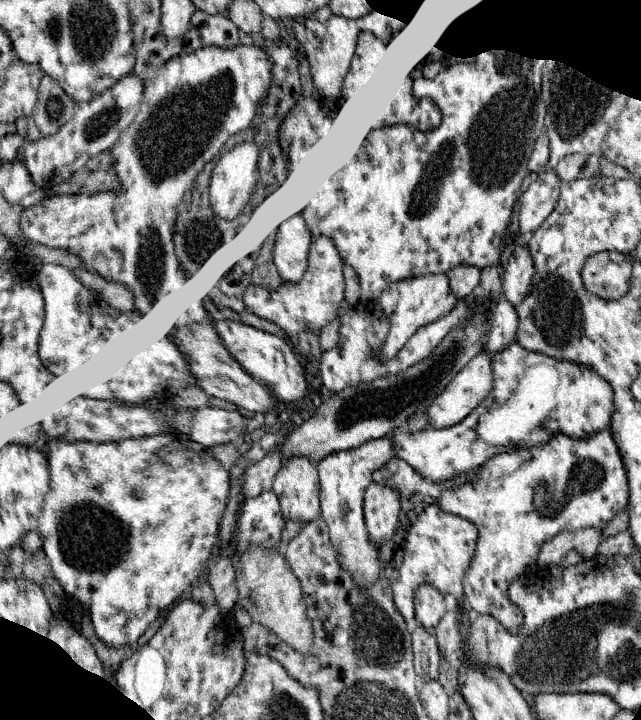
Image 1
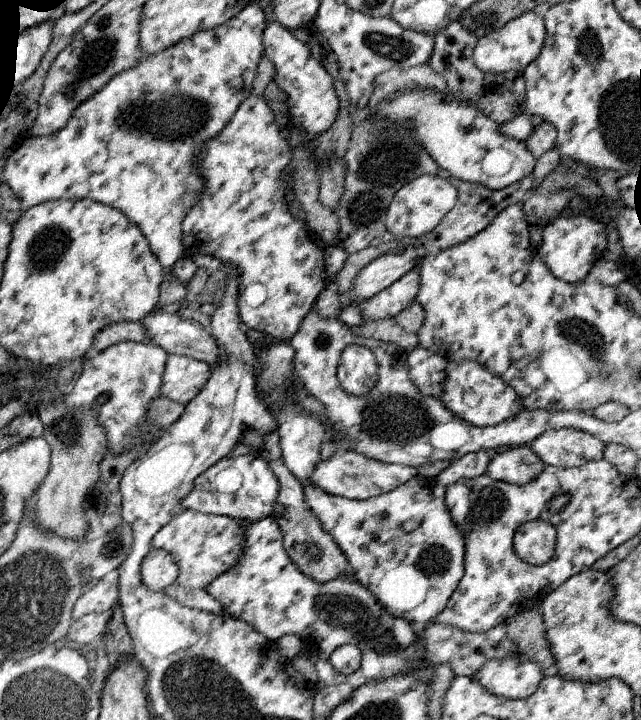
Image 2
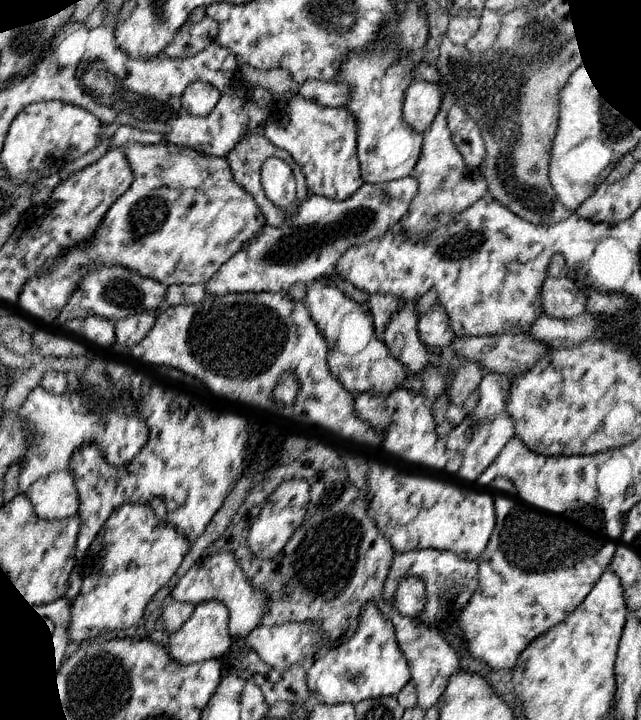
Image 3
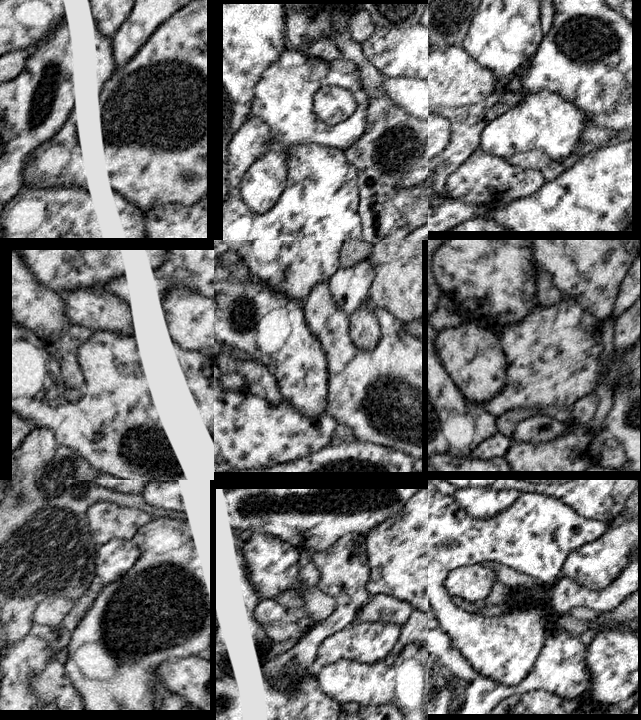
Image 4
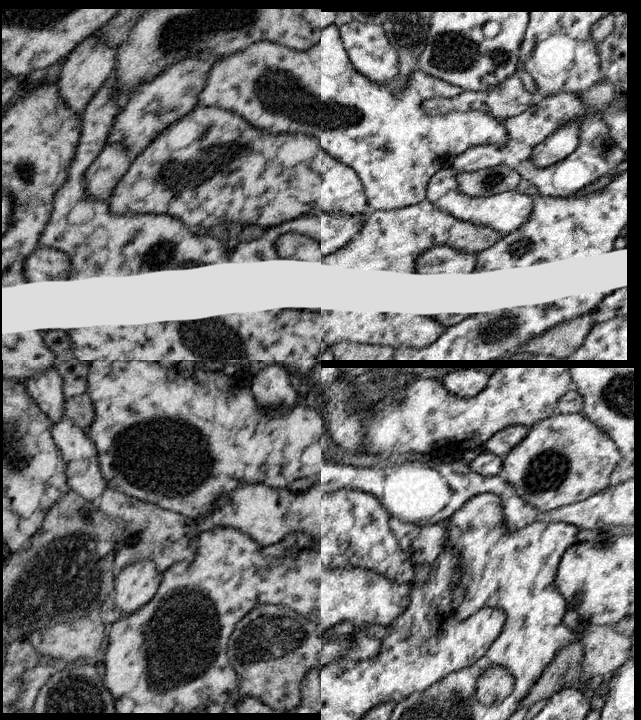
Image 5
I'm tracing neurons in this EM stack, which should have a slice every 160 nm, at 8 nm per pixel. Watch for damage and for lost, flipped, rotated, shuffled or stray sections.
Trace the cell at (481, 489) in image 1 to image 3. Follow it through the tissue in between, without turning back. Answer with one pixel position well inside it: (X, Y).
(145, 93)

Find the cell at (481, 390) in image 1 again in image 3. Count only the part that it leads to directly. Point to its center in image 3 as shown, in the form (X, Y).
(314, 234)

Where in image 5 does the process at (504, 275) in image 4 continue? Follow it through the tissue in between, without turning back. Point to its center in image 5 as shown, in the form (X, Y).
(447, 267)

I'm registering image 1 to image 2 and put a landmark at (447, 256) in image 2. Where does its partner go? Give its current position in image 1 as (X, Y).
(317, 217)

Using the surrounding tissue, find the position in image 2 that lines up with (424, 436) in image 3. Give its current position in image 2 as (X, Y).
(236, 271)

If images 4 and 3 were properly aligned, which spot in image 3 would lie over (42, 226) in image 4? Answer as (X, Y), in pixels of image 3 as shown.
(599, 415)

